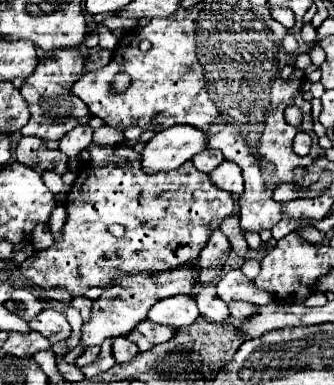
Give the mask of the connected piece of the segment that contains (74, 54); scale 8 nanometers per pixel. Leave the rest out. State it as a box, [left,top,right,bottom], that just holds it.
[20,50,90,140]

